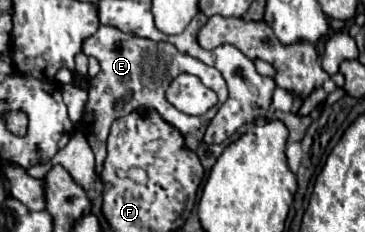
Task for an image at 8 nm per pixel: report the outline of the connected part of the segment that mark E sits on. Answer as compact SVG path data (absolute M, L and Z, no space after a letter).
M100 25L98 31L88 37L84 41L84 55L88 57L96 57L100 63L100 73L96 77L92 77L90 81L90 89L88 89L88 105L82 117L82 129L84 135L94 151L96 157L96 175L100 179L102 169L104 169L104 159L106 159L106 139L110 133L110 125L118 119L124 117L128 113L146 113L146 111L158 111L160 117L170 123L174 129L178 129L186 141L186 149L196 151L202 145L206 127L210 123L210 115L202 115L202 117L192 117L186 115L182 111L178 111L174 105L168 103L166 99L166 89L170 87L170 83L182 75L182 73L190 73L196 75L198 79L202 79L202 83L206 87L210 87L212 91L216 91L220 103L226 101L228 97L228 89L226 89L226 81L220 75L218 69L208 67L204 63L200 63L198 59L180 53L174 45L170 43L156 43L132 33L124 33L116 27L110 25Z

